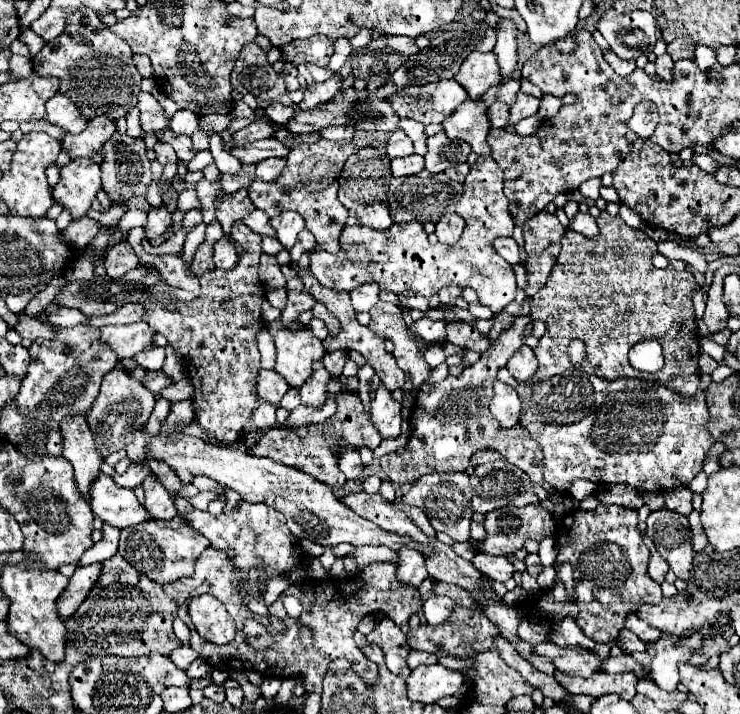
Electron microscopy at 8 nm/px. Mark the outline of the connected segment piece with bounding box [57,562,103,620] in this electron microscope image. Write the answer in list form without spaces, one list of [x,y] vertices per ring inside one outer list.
[[[101,562],[91,564],[91,566],[77,566],[75,574],[69,580],[69,586],[65,588],[63,596],[59,596],[57,600],[57,612],[63,620],[71,618],[77,608],[83,604],[83,600],[89,596],[91,588],[97,584],[99,576],[101,576]]]

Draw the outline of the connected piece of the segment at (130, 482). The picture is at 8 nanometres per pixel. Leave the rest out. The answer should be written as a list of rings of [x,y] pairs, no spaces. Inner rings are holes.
[[[131,464],[129,468],[127,468],[127,472],[125,474],[115,474],[113,478],[121,484],[121,486],[129,486],[129,488],[135,488],[137,484],[141,484],[143,480],[145,480],[145,476],[149,474],[151,470],[149,470],[149,466],[137,466],[137,464]]]

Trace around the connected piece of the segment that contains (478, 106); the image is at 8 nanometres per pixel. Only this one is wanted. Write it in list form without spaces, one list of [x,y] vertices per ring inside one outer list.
[[[465,100],[447,120],[443,120],[443,132],[449,138],[457,138],[467,142],[475,154],[489,156],[487,132],[489,132],[489,118],[487,106],[477,100]]]

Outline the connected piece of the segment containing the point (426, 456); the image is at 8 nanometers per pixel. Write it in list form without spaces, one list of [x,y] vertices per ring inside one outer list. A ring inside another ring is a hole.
[[[517,316],[515,322],[507,330],[503,330],[495,342],[491,342],[489,350],[483,352],[479,362],[465,368],[461,376],[457,376],[455,380],[447,378],[441,384],[423,384],[419,388],[410,417],[412,436],[407,450],[403,450],[401,454],[391,452],[381,458],[381,468],[391,482],[413,484],[421,476],[431,472],[465,472],[465,468],[469,466],[469,458],[477,450],[491,448],[501,452],[505,460],[527,472],[535,484],[543,484],[543,452],[539,444],[521,424],[517,424],[515,428],[503,428],[489,412],[497,370],[505,366],[513,352],[523,346],[525,330],[531,324],[531,316]]]

